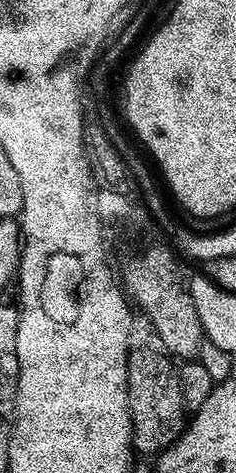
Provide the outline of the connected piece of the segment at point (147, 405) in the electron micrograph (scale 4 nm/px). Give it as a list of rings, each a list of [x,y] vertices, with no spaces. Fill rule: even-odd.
[[[134,347],[128,358],[128,404],[133,448],[138,454],[158,455],[177,439],[187,425],[187,407],[172,359],[160,349]]]

